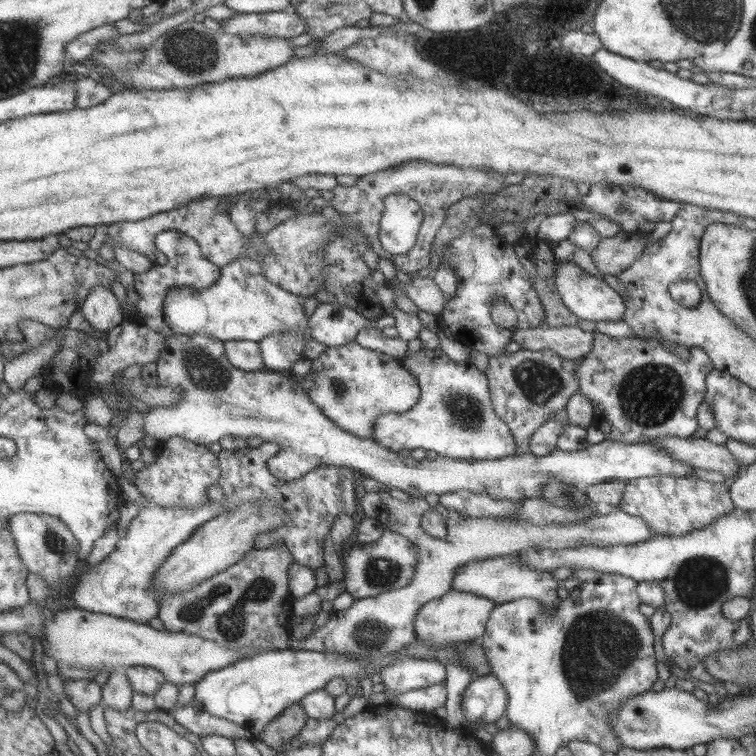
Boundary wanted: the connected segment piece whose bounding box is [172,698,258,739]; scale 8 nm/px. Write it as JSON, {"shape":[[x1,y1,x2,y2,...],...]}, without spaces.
{"shape":[[196,698,172,714,182,727,190,729,194,734,200,734,202,737,212,735,222,735,233,739,240,736,244,739,258,737,252,730,243,728,232,720,215,716,206,709,202,701,198,701]]}

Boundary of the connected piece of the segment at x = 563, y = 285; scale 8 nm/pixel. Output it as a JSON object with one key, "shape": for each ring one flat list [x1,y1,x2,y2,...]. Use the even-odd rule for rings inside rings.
{"shape":[[560,261,556,266,558,266,558,270,554,276,554,283,570,312,582,320,595,320,596,322,600,322,600,320,604,320,604,322,606,320,620,321,621,318,624,318,626,303,624,303,624,298,610,286,610,283,582,270,574,262]]}

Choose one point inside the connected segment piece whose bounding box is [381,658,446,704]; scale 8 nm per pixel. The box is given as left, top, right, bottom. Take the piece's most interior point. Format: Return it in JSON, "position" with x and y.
{"position":[411,674]}

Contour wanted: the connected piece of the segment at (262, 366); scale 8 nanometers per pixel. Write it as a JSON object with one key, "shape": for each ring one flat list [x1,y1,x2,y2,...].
{"shape":[[255,340,226,341,226,348,232,363,247,371,266,371,266,359,262,343]]}

